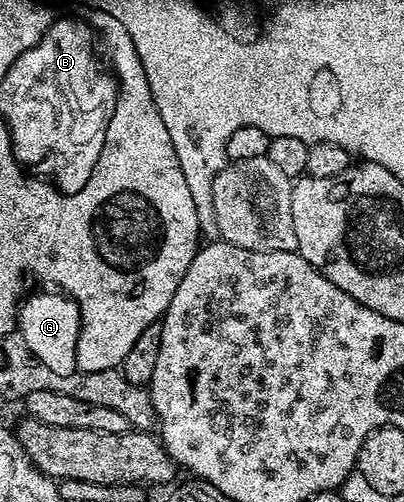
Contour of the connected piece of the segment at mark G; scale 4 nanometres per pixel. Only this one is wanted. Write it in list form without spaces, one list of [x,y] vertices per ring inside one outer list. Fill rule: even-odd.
[[[54,291],[40,292],[29,296],[19,305],[16,323],[19,337],[32,355],[47,365],[56,376],[70,376],[77,373],[78,344],[82,314],[79,306],[66,295]]]

